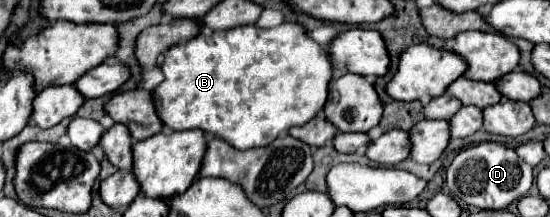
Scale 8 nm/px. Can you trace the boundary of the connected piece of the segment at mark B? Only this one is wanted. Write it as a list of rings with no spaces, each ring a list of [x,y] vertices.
[[[283,22],[269,30],[259,26],[215,30],[209,40],[199,34],[165,52],[161,66],[165,80],[153,90],[159,118],[171,130],[199,128],[207,134],[221,136],[237,150],[267,146],[275,138],[285,136],[293,126],[307,124],[325,108],[333,80],[333,64],[327,54],[327,46],[315,42],[301,24],[293,22]]]

